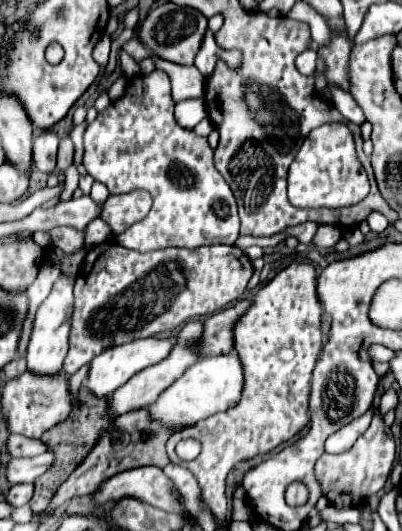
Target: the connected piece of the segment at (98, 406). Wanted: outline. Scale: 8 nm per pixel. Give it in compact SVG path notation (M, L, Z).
M81 387L81 391L75 395L75 407L71 415L63 423L51 427L47 433L41 435L41 441L47 441L51 451L55 453L55 465L43 477L35 481L37 489L31 499L31 507L35 513L41 513L47 509L47 505L51 503L51 497L55 495L55 489L59 489L59 485L79 467L79 461L83 461L83 457L91 453L103 429L109 429L113 423L115 423L115 417L107 417L107 401L99 401L93 393L87 393L87 387Z

